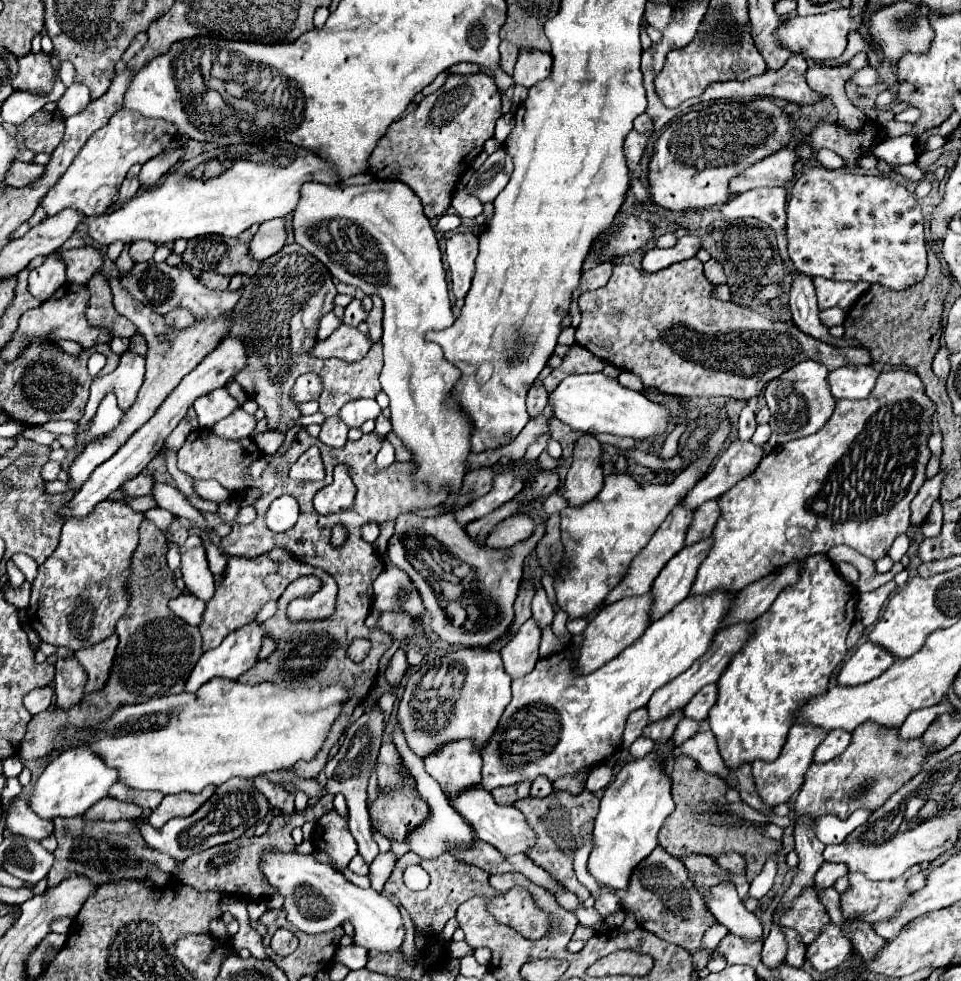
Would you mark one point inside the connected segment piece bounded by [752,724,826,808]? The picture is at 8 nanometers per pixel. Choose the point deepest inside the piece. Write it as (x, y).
(776, 781)

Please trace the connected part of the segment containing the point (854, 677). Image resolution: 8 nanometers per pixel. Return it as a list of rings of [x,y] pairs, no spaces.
[[[864,642],[844,662],[844,666],[840,668],[840,672],[836,676],[836,682],[838,682],[838,686],[864,684],[868,680],[874,680],[878,674],[886,672],[892,662],[894,662],[892,654],[888,654],[884,648]]]

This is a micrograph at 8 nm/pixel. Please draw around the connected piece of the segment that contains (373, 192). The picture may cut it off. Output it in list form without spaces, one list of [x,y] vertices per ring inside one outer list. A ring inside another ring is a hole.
[[[372,180],[364,186],[328,186],[322,182],[306,182],[300,192],[298,208],[292,212],[294,240],[310,254],[314,254],[330,274],[344,284],[352,284],[360,288],[364,294],[380,294],[384,300],[384,368],[380,372],[382,390],[390,398],[392,410],[392,428],[398,438],[404,442],[408,450],[412,450],[416,464],[416,478],[428,482],[428,486],[438,492],[444,484],[450,484],[450,494],[456,494],[462,486],[466,474],[466,456],[470,454],[470,420],[462,416],[454,404],[444,404],[444,398],[454,388],[460,378],[460,370],[450,366],[444,360],[444,352],[436,342],[428,342],[426,334],[432,330],[444,330],[454,324],[454,314],[446,288],[446,270],[442,266],[442,254],[438,248],[438,240],[434,236],[434,228],[430,220],[422,212],[422,202],[404,182],[382,182]],[[330,220],[348,220],[356,226],[354,244],[344,244],[338,252],[328,252],[326,246],[320,246],[312,238],[312,228],[322,226]]]

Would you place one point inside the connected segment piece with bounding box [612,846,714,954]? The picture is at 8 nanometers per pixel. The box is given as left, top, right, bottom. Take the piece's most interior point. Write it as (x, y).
(660, 895)

